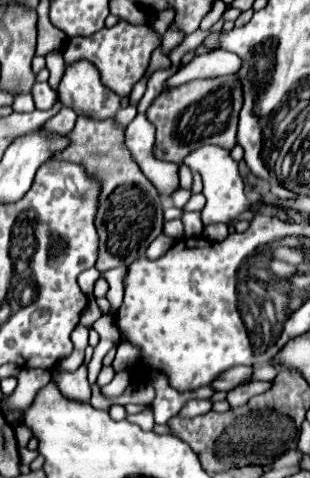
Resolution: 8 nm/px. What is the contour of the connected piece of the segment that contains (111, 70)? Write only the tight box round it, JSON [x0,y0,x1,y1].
[64,21,160,97]

